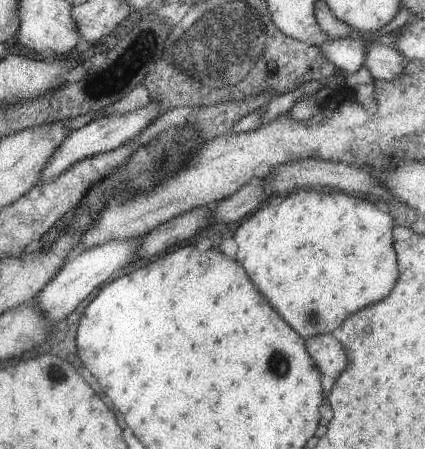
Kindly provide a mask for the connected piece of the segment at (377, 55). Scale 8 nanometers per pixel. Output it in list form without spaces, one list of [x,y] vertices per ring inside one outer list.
[[[366,43],[363,66],[366,66],[372,82],[388,81],[403,75],[409,60],[396,49],[382,43]]]

